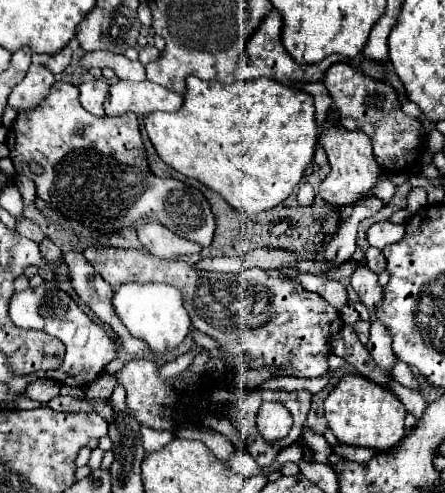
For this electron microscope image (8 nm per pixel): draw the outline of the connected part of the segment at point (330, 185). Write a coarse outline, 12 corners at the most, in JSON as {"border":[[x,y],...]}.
{"border":[[331,110],[319,144],[331,172],[319,186],[335,206],[367,196],[381,176],[371,142]]}

